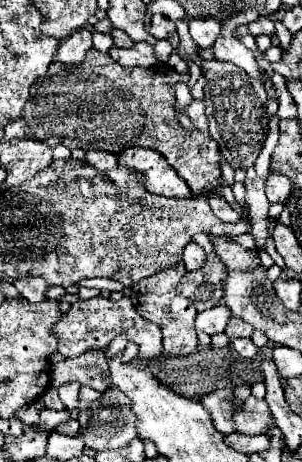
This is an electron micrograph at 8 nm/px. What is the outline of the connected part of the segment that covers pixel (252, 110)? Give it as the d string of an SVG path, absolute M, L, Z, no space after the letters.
M185 20L176 23L177 32L181 36L179 56L183 60L197 62L203 68L207 78L205 86L205 106L209 118L209 132L217 140L221 154L233 168L249 168L253 160L261 154L261 144L265 144L265 132L269 132L269 118L267 118L267 92L263 88L263 80L255 80L241 72L241 68L219 62L219 60L201 60L199 46L193 42L189 34L189 24Z

